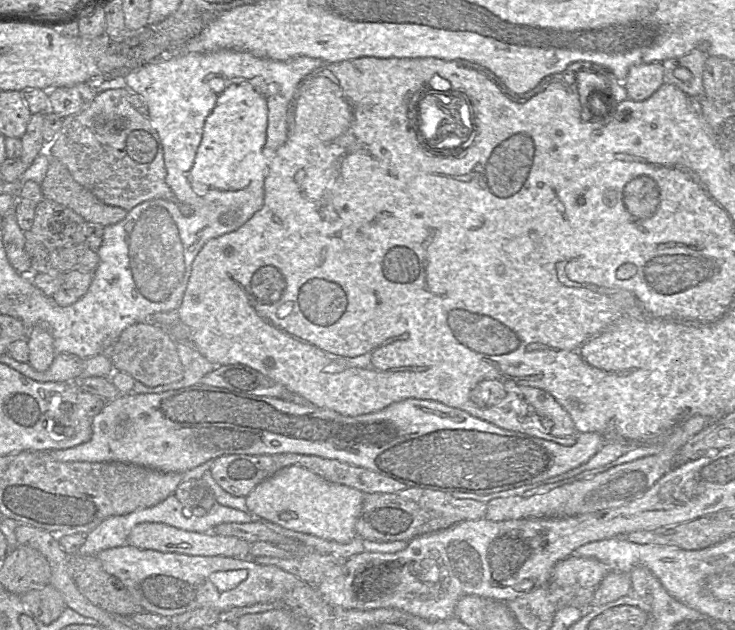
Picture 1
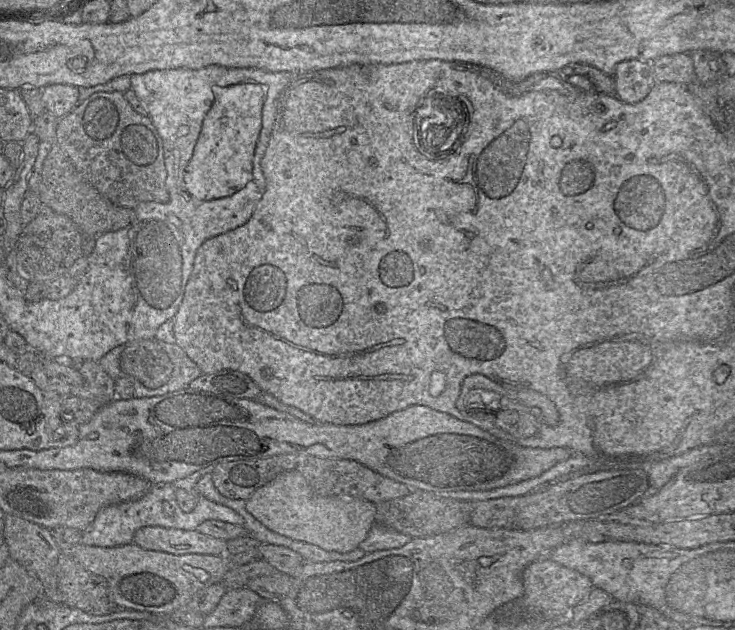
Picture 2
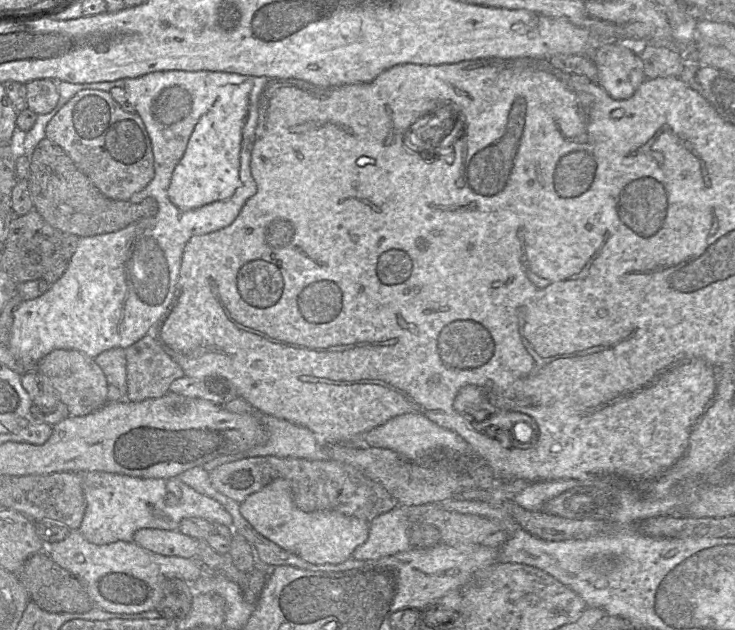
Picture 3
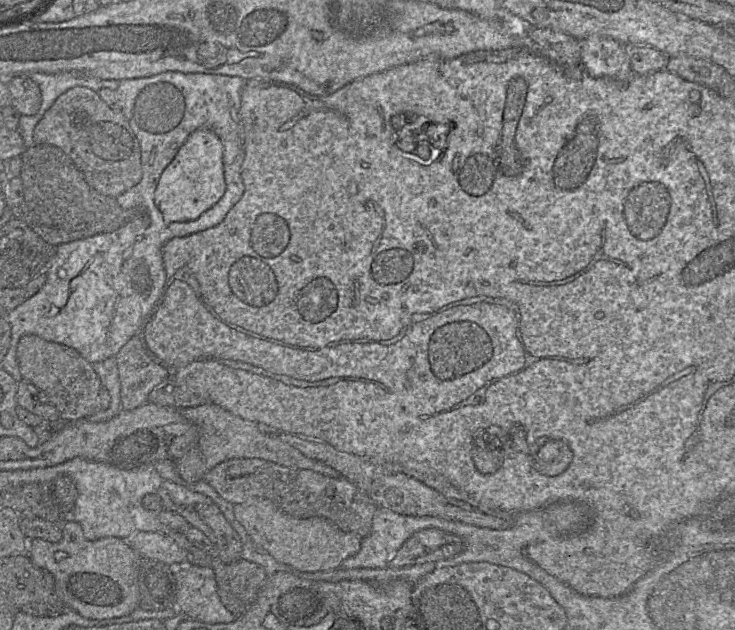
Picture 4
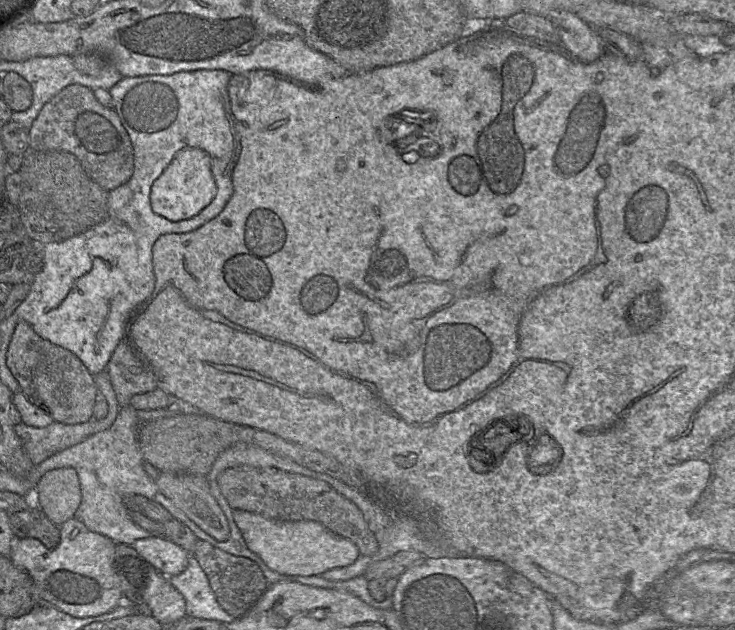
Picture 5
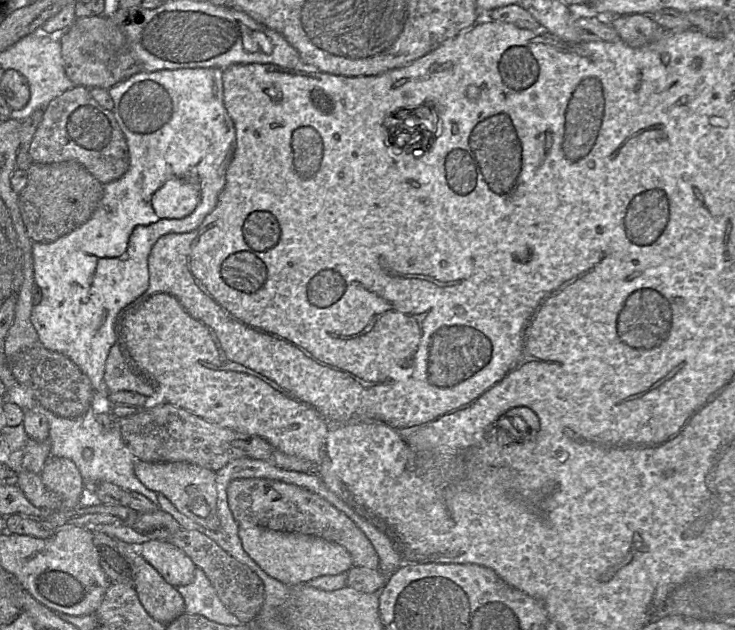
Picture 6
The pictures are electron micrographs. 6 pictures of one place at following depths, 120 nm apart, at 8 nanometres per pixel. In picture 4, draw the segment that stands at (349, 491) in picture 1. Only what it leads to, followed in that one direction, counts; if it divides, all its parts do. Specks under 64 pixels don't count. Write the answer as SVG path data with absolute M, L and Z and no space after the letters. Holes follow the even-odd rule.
M255 498L234 505L234 515L252 539L277 561L304 572L328 571L358 553L362 538L340 530L322 517L296 518L280 510L266 498Z

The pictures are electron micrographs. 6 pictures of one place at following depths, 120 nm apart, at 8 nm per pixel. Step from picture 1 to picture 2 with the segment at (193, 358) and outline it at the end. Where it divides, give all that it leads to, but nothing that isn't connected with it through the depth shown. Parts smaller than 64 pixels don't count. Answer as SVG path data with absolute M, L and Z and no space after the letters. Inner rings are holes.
M174 337L173 341L168 343L160 340L157 341L162 349L168 354L172 362L172 374L165 384L157 388L148 388L136 378L130 377L133 385L133 396L136 398L164 395L169 392L187 388L194 379L202 375L197 364L174 342Z

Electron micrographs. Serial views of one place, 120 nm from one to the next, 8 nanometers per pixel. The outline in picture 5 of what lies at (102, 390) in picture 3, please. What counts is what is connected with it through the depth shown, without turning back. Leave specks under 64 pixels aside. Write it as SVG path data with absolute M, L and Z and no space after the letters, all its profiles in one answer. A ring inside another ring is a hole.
M25 321L17 323L6 353L6 364L32 403L39 400L54 421L79 424L93 417L98 388L82 361L71 351L41 338Z

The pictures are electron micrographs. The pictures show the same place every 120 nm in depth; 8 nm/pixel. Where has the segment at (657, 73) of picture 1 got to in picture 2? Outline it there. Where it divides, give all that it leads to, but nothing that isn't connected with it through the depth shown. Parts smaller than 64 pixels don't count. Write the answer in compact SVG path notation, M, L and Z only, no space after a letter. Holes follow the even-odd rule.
M625 60L616 65L613 74L615 96L625 103L643 100L655 84L651 63Z

